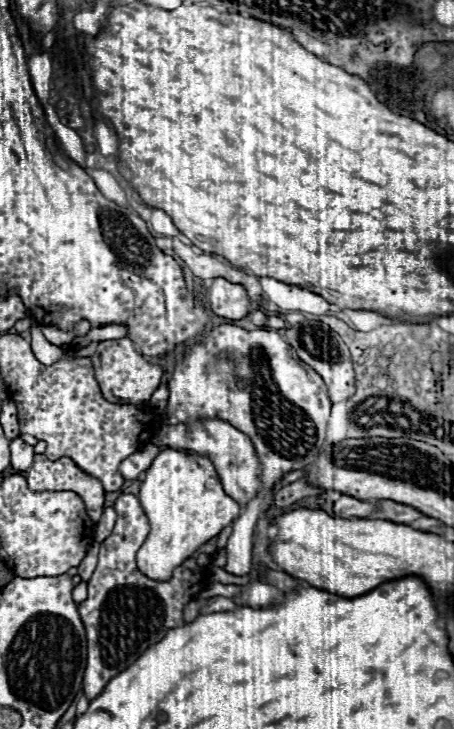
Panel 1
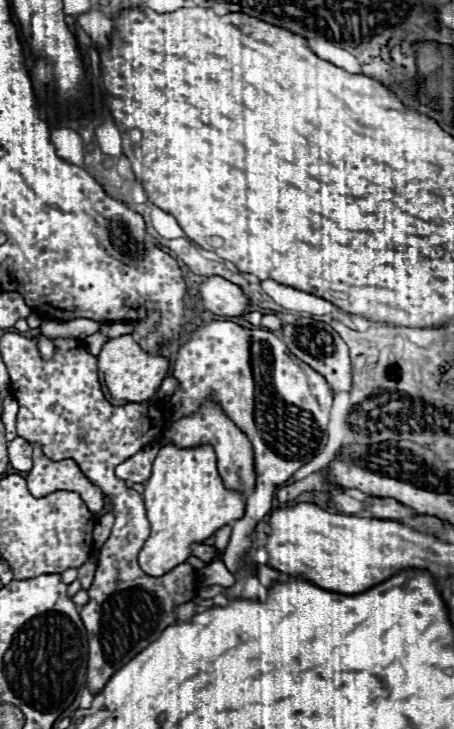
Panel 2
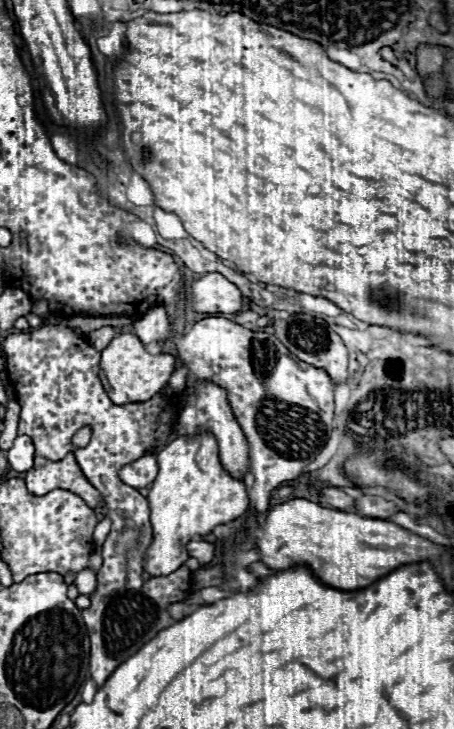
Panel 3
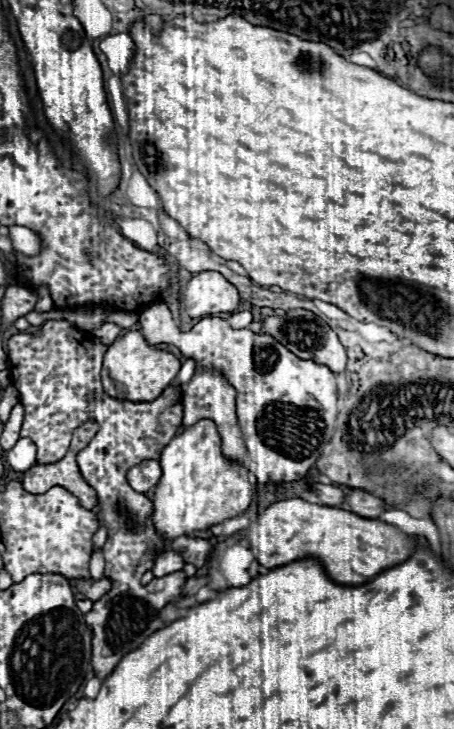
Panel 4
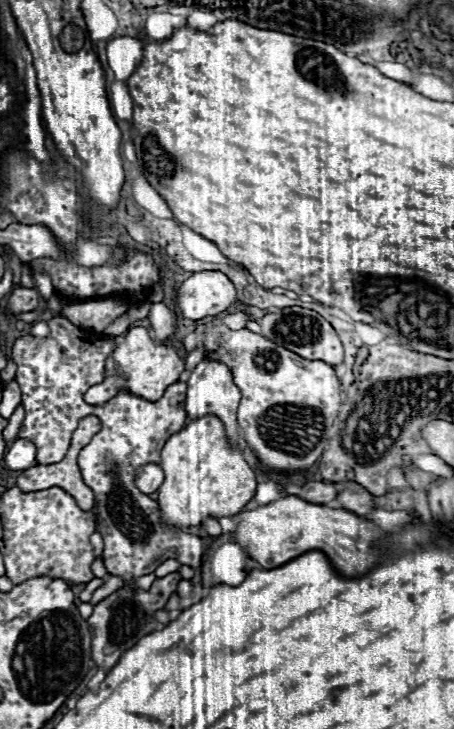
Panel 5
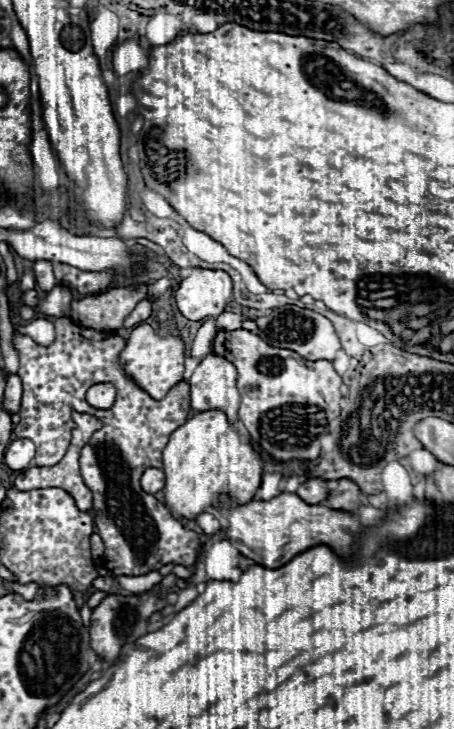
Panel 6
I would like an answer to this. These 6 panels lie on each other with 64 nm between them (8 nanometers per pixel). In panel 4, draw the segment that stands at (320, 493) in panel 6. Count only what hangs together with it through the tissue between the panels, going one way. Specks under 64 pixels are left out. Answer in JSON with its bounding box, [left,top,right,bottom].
[316,484,344,506]

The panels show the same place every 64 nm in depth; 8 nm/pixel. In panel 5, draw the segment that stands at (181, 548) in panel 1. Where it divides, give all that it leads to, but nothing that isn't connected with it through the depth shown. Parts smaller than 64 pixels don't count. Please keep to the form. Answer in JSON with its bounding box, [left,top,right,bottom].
[154,414,256,578]

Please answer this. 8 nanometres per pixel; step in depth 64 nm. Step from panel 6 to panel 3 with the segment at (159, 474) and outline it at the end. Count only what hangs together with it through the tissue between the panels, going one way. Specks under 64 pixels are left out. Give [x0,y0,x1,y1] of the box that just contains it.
[118,452,158,490]

